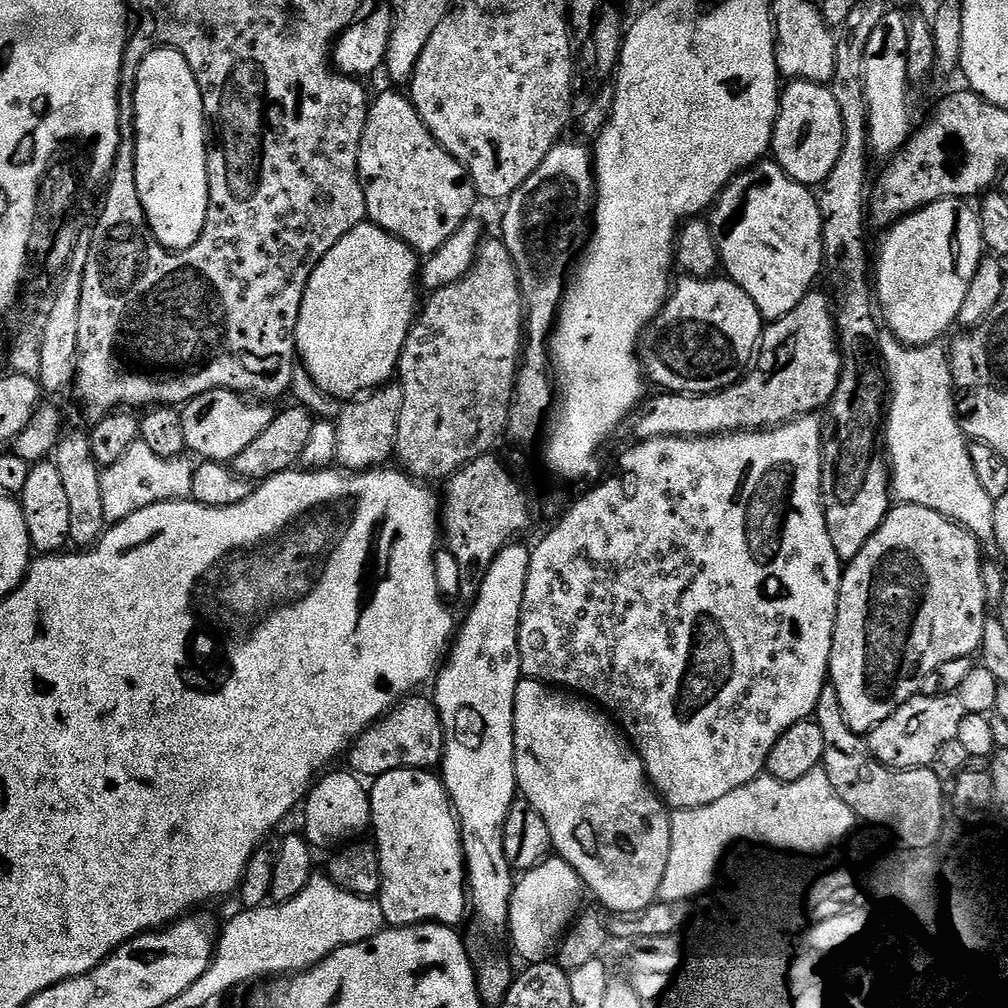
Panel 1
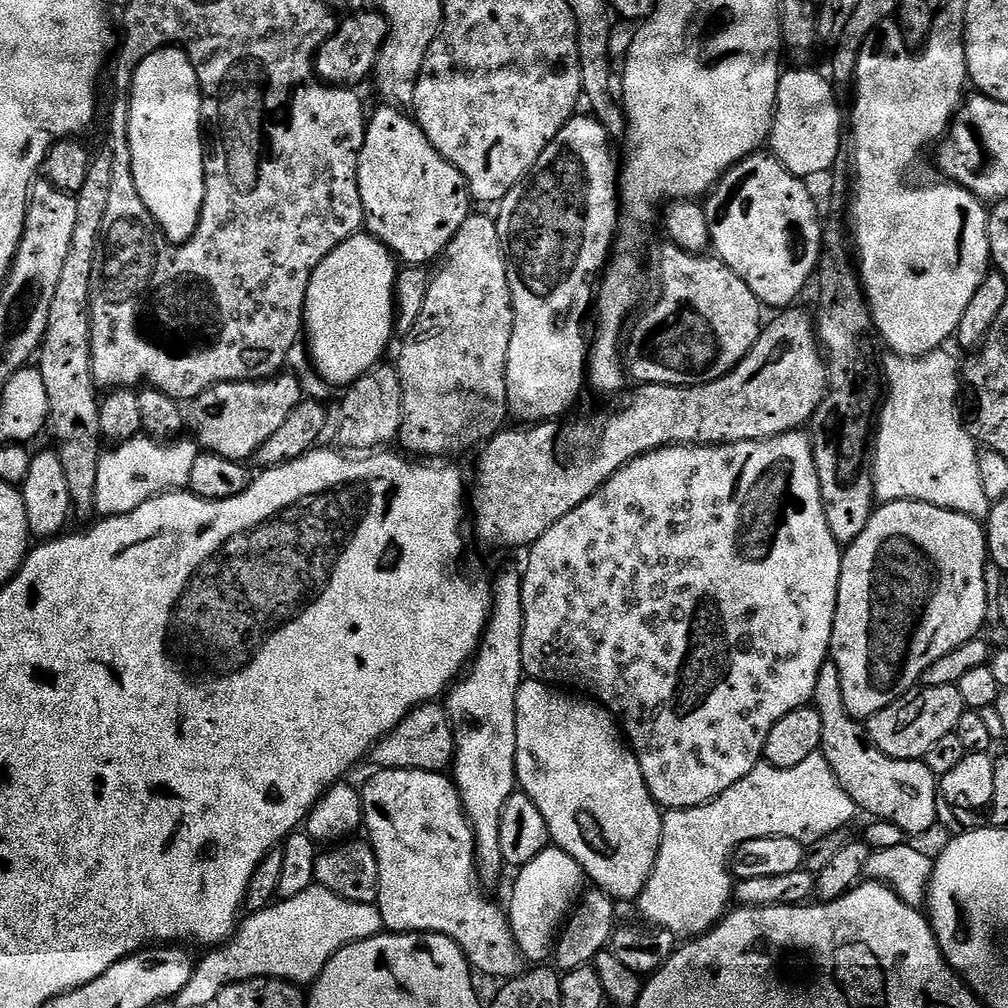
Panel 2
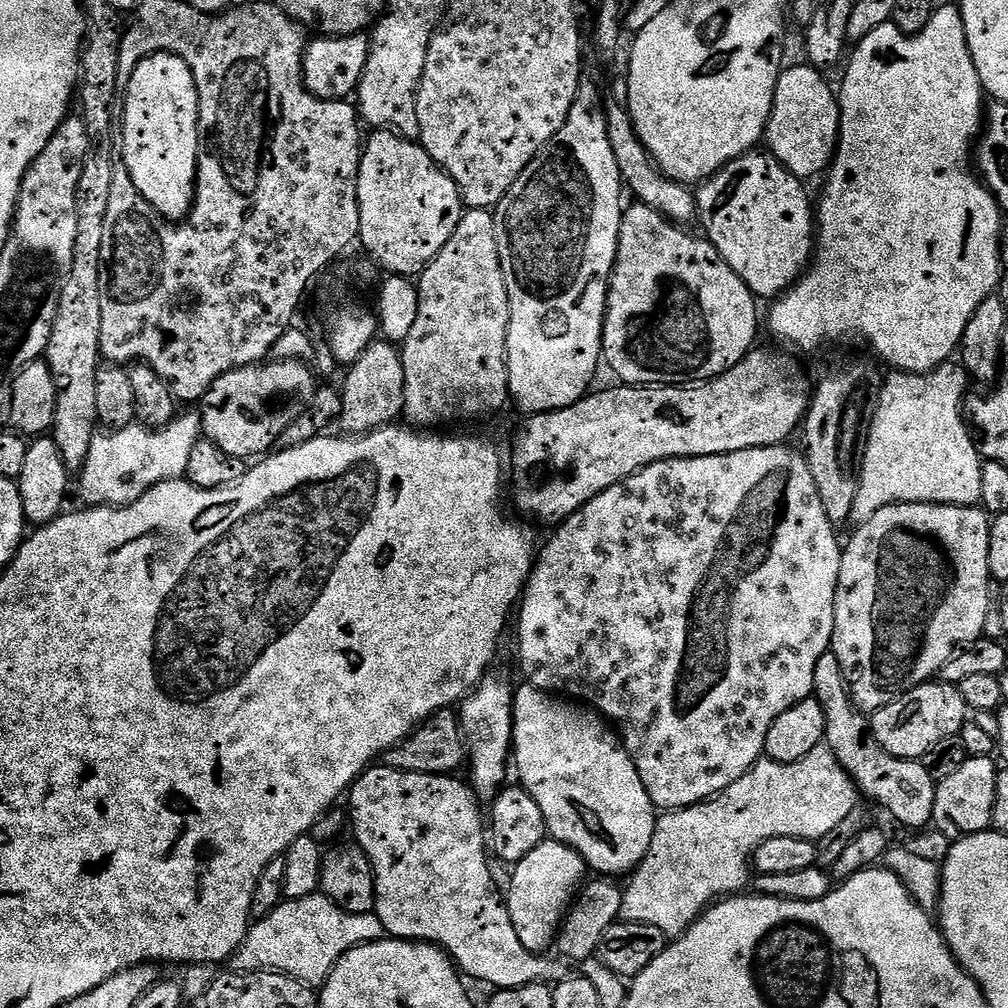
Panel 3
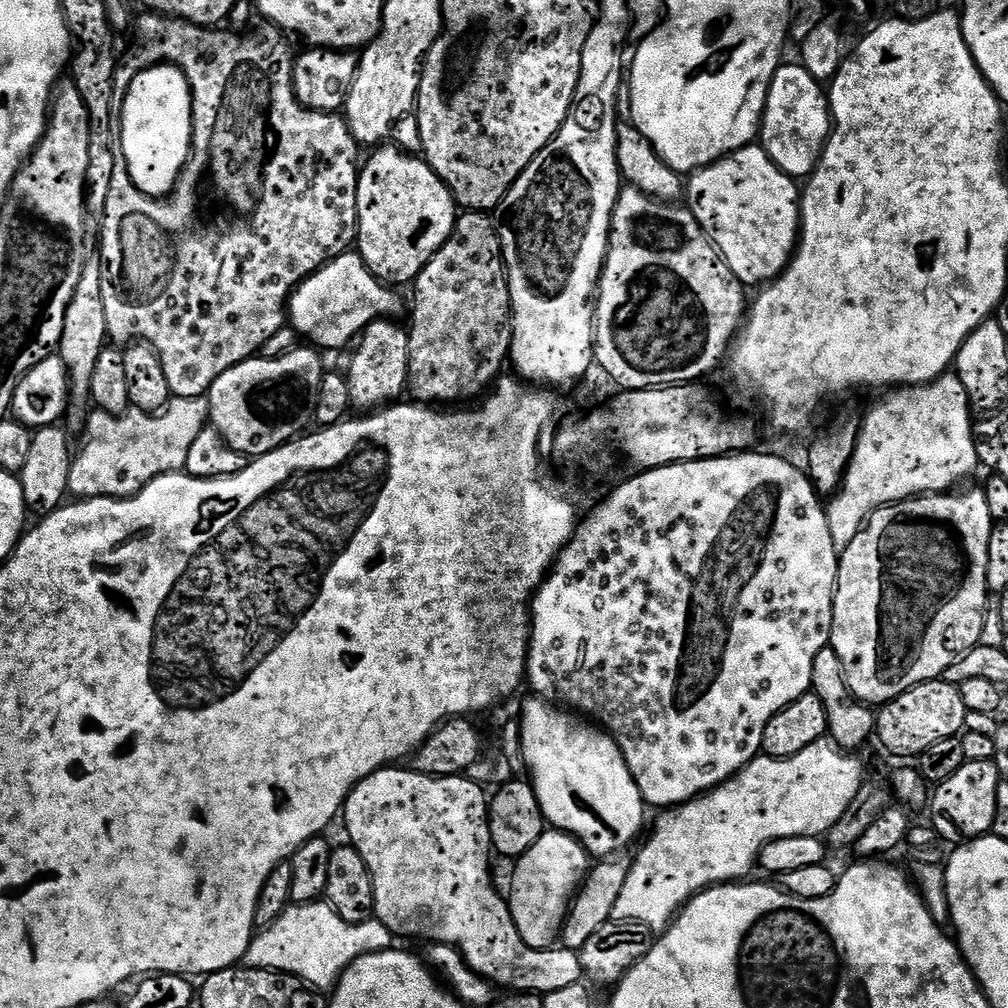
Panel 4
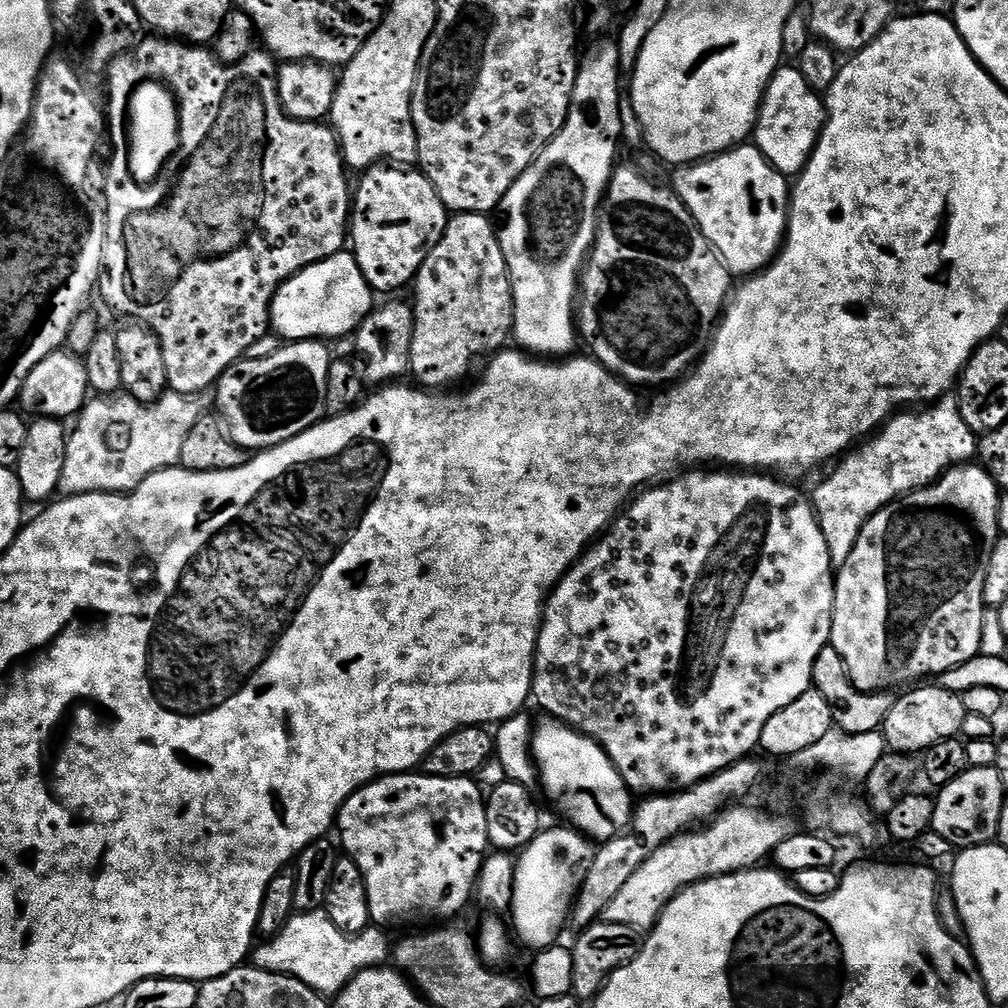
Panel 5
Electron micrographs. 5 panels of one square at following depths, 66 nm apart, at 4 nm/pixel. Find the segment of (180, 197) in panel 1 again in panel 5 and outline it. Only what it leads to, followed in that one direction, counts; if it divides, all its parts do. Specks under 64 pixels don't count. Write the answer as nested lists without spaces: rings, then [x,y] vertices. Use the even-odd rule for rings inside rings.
[[[159,81],[139,84],[129,100],[129,155],[131,174],[140,183],[152,183],[179,151],[179,105],[170,88]]]

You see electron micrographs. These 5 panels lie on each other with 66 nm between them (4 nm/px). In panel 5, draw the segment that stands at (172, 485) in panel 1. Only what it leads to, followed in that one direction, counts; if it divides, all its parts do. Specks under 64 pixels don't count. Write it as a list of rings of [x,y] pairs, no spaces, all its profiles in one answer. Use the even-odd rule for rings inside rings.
[[[171,390],[152,404],[143,404],[127,394],[89,399],[68,438],[59,491],[64,496],[87,492],[127,494],[150,478],[150,474],[177,467],[186,434],[190,434],[202,414],[198,401]]]

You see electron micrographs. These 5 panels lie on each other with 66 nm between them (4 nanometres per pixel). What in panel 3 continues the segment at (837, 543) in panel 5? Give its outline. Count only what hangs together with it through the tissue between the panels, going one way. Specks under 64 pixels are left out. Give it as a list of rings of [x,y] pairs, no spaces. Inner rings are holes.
[[[952,363],[939,364],[932,372],[892,370],[883,377],[880,403],[864,445],[853,521],[866,521],[891,504],[956,504],[960,508],[980,504],[982,457],[969,425],[964,425],[964,391],[970,385],[970,377],[959,363]]]

